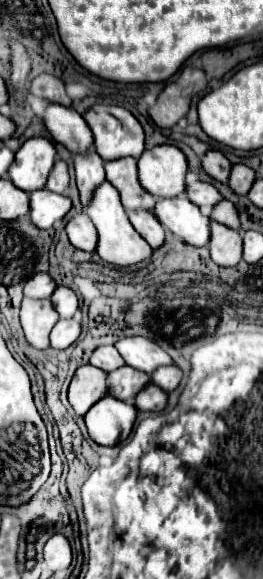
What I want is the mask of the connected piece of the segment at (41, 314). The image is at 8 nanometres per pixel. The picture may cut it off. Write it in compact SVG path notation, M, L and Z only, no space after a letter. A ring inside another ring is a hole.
M26 298L22 300L20 308L20 322L26 334L26 340L34 348L48 348L50 346L50 330L58 322L58 314L52 308L50 300L32 300Z

